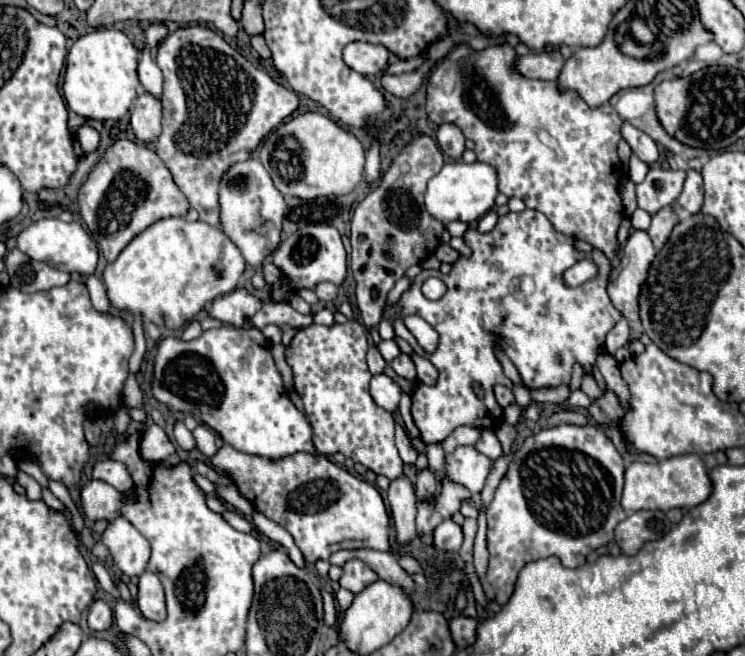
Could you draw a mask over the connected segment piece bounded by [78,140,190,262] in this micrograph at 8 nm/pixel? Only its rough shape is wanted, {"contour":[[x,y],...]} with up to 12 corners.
{"contour":[[114,142],[78,192],[108,262],[188,198],[150,146]]}

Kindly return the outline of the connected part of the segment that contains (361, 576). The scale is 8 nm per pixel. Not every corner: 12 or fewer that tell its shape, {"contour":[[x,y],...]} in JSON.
{"contour":[[358,558],[342,566],[338,584],[358,594],[378,574]]}

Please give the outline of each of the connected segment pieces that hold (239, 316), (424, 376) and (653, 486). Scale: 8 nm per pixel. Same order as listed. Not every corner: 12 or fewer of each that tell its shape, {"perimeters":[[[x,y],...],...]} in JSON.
{"perimeters":[[[238,288],[216,298],[212,318],[240,328],[262,306],[260,298]],[[410,354],[418,380],[434,384],[438,370],[426,358]],[[698,454],[624,472],[624,510],[694,508],[712,492]]]}

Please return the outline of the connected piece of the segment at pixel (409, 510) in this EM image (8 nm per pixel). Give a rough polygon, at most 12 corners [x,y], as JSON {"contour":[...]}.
{"contour":[[406,476],[390,482],[396,544],[408,546],[414,528],[416,494]]}

